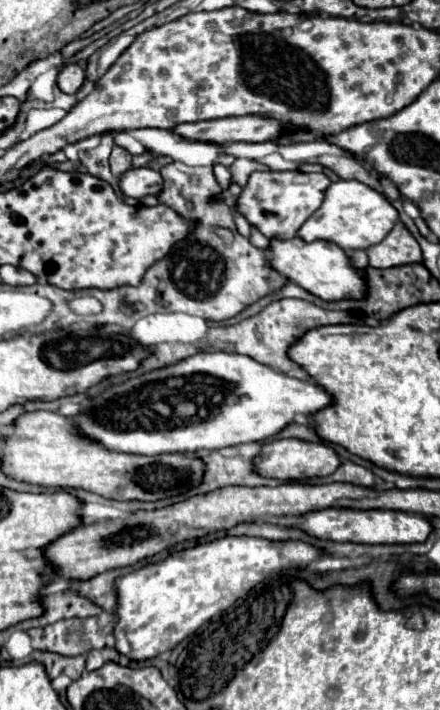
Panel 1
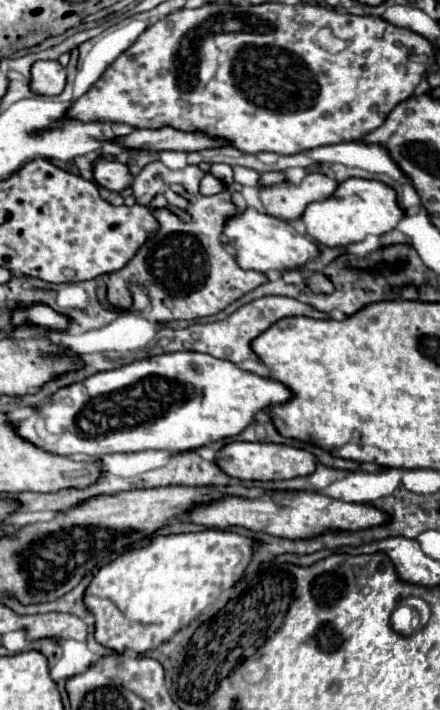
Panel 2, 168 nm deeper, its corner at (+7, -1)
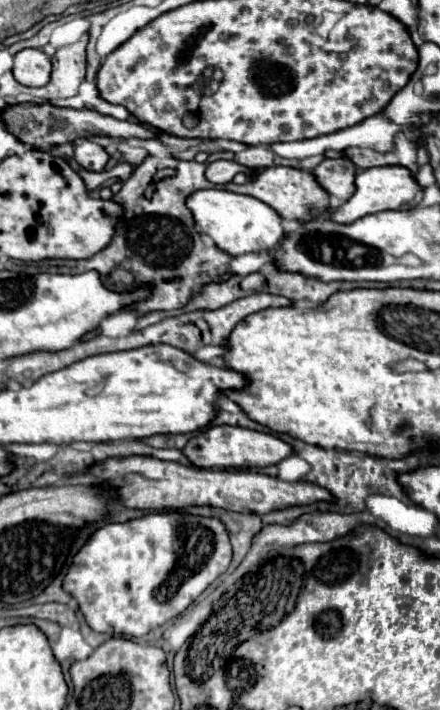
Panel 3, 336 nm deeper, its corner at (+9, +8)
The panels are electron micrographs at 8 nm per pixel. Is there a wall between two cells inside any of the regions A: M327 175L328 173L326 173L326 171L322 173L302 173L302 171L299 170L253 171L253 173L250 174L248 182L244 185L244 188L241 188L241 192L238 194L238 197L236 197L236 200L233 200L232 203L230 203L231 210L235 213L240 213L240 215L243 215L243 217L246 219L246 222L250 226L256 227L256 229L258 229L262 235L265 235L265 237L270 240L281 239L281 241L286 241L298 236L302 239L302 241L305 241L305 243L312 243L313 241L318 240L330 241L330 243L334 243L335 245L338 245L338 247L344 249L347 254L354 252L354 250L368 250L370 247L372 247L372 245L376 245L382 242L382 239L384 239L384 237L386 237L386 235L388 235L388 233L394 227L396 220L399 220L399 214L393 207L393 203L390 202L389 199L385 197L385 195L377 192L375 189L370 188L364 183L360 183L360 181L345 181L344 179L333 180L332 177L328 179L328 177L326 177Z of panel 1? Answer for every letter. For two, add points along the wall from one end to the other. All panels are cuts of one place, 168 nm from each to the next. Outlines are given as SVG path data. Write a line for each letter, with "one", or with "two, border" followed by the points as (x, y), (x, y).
A: two, border (332, 179), (325, 188), (323, 200), (299, 226), (297, 235)

